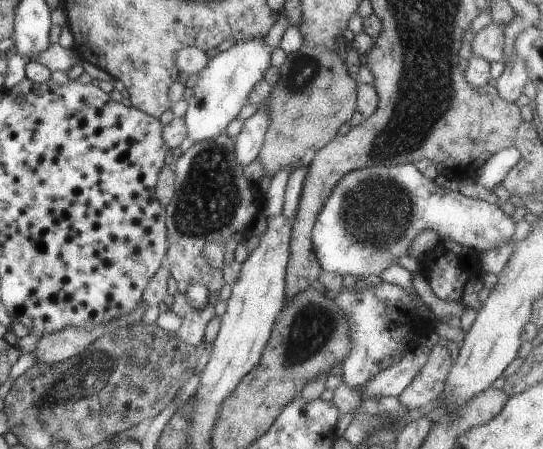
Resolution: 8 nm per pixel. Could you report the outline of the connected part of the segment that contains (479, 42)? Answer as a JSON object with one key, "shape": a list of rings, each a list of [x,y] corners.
{"shape":[[[489,22],[479,29],[471,41],[471,55],[487,59],[490,62],[502,61],[504,55],[503,25]]]}

